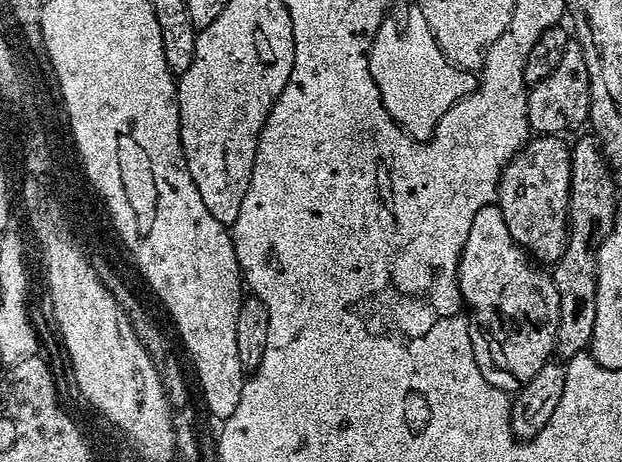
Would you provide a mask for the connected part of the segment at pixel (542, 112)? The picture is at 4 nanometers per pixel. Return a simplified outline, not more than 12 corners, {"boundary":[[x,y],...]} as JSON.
{"boundary":[[577,40],[529,87],[538,136],[566,136],[590,117],[588,64]]}

